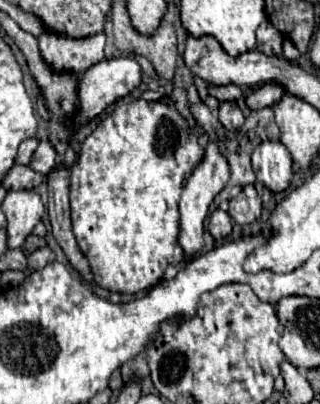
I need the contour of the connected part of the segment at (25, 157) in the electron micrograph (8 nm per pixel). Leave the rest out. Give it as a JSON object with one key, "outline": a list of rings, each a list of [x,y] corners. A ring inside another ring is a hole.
{"outline":[[[36,137],[26,139],[26,141],[20,145],[20,149],[18,149],[16,163],[18,163],[18,165],[30,165],[32,155],[34,155],[34,151],[36,151],[36,149],[38,149],[38,139],[36,139]]]}

